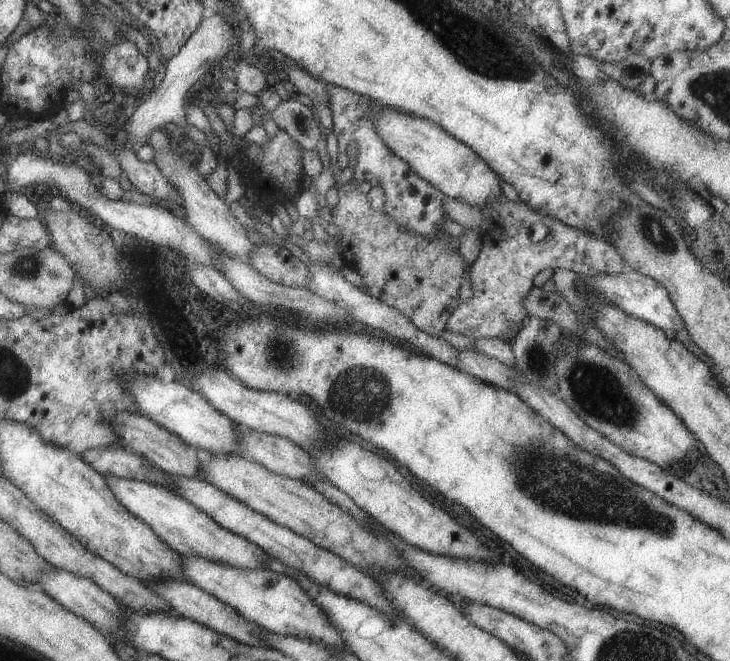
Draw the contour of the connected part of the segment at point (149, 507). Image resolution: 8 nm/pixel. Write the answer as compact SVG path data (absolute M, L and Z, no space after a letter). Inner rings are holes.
M105 474L103 482L111 496L127 510L131 516L141 520L167 548L171 548L175 554L195 554L195 556L205 556L211 560L219 560L225 564L233 564L239 568L263 568L261 566L261 556L263 550L259 550L255 544L243 540L241 536L235 536L221 528L211 516L207 516L203 510L195 508L189 500L159 488L155 484L147 482L135 482L135 480L125 480L117 478L115 474Z

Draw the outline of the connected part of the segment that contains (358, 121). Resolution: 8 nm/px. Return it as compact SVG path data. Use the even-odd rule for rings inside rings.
M329 84L329 94L331 94L329 112L333 116L333 134L337 138L337 148L339 148L337 162L341 170L347 166L353 166L355 180L359 184L369 182L371 188L379 186L387 198L383 204L383 210L397 224L403 224L405 228L419 232L423 236L435 236L435 232L441 230L441 218L445 216L441 208L443 194L435 190L431 184L427 184L423 178L415 176L415 172L411 172L411 168L401 158L393 156L391 150L387 150L387 146L379 140L379 136L375 136L373 126L365 114L365 106L369 104L367 98L331 84Z

